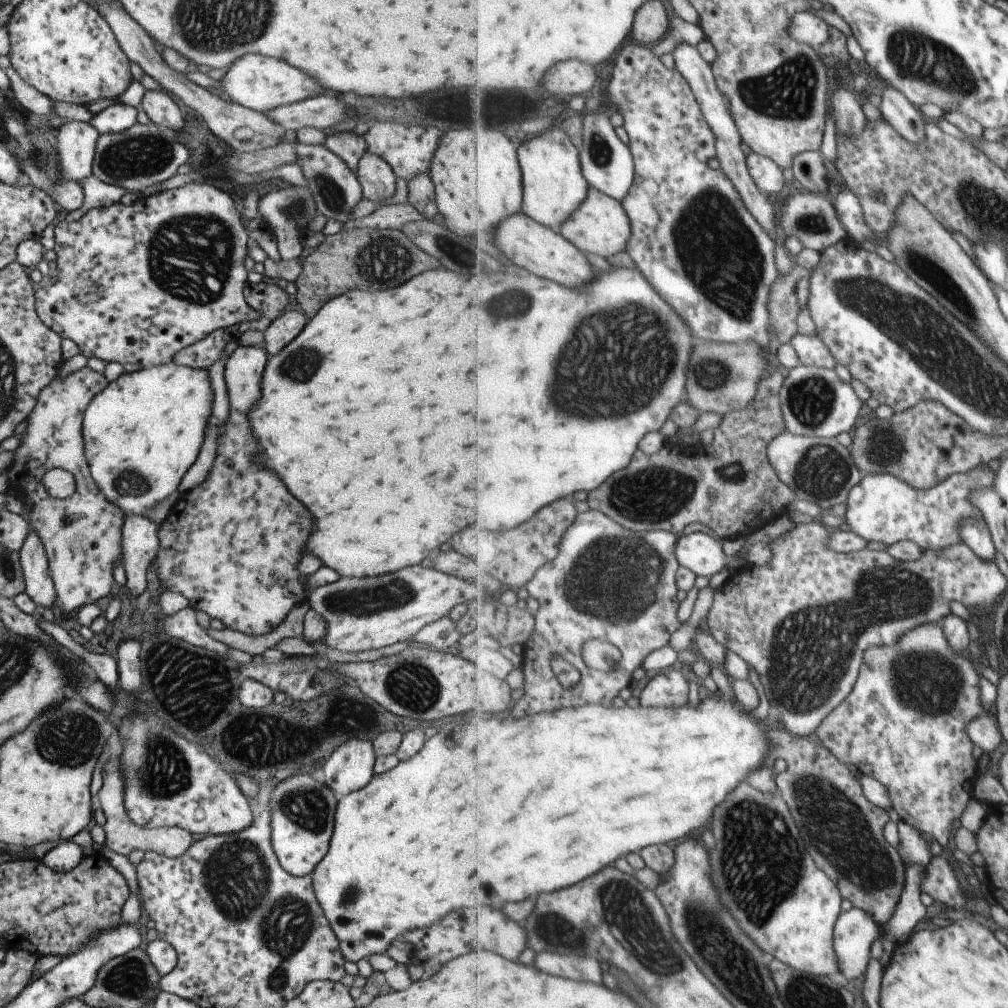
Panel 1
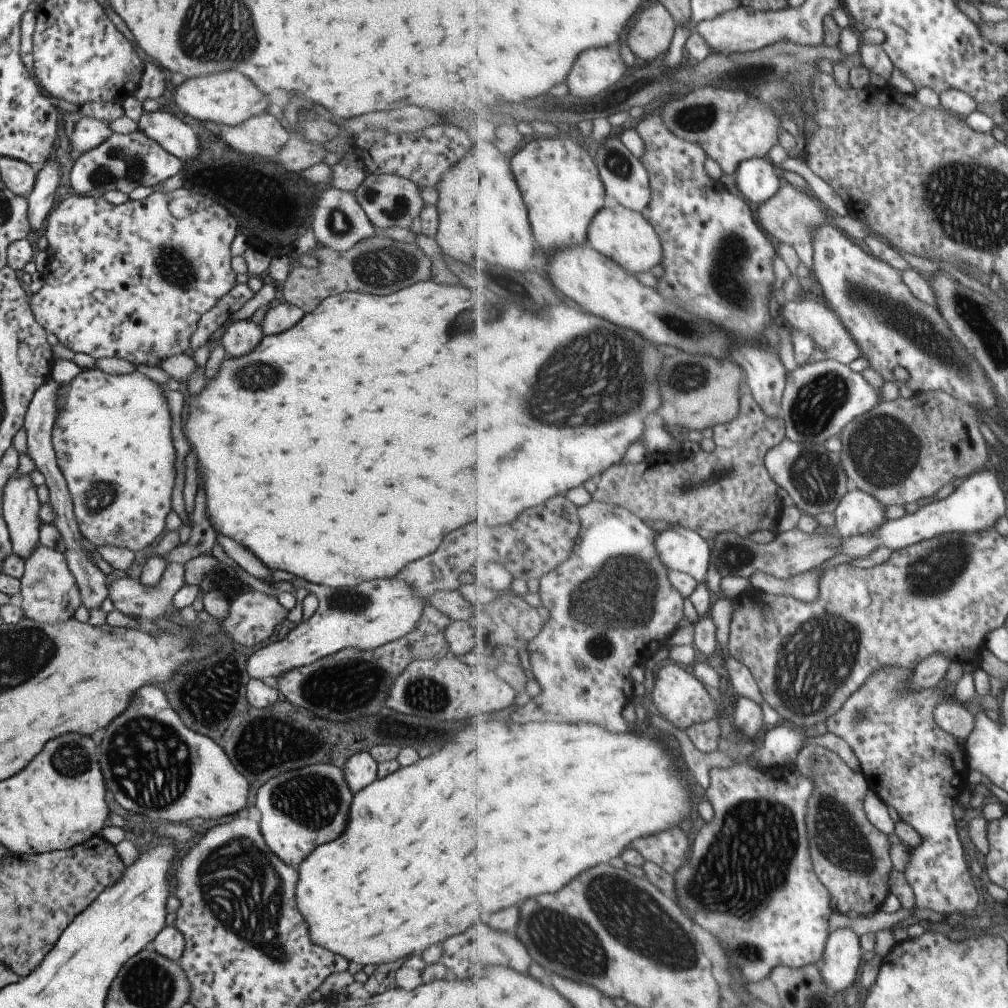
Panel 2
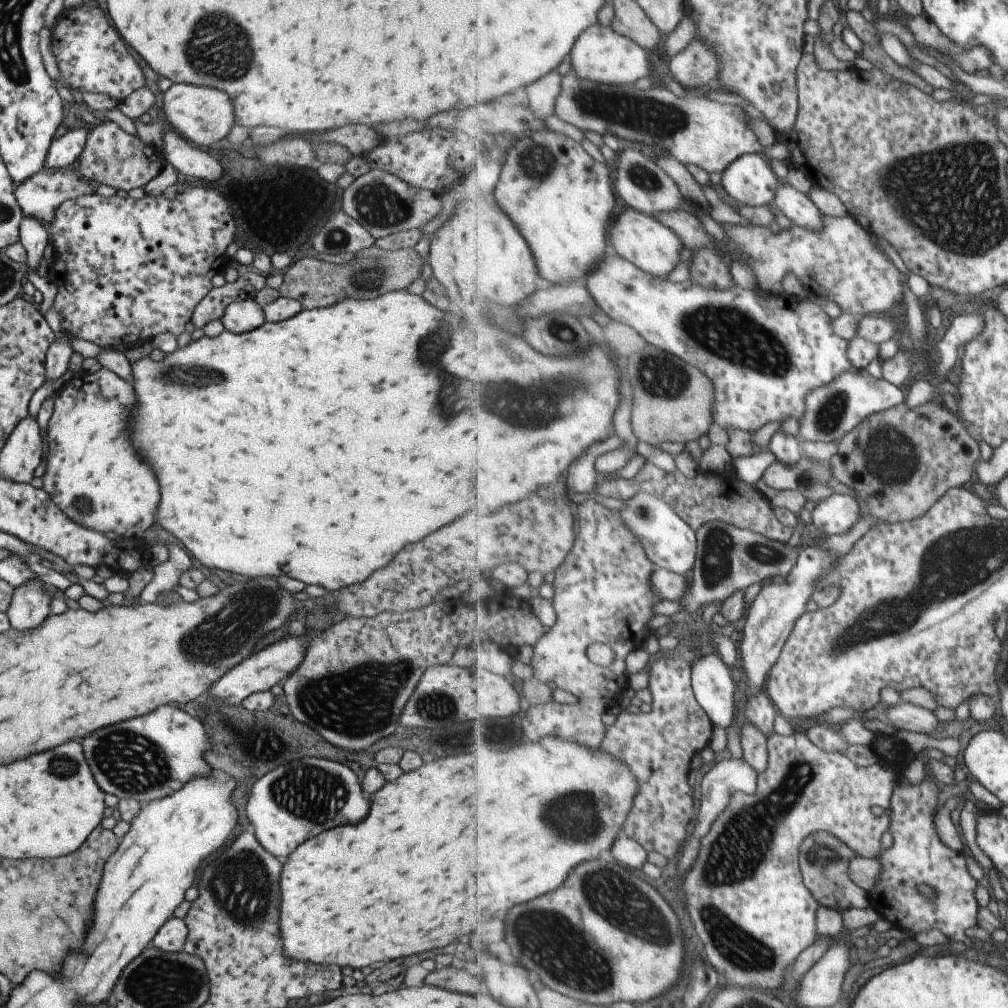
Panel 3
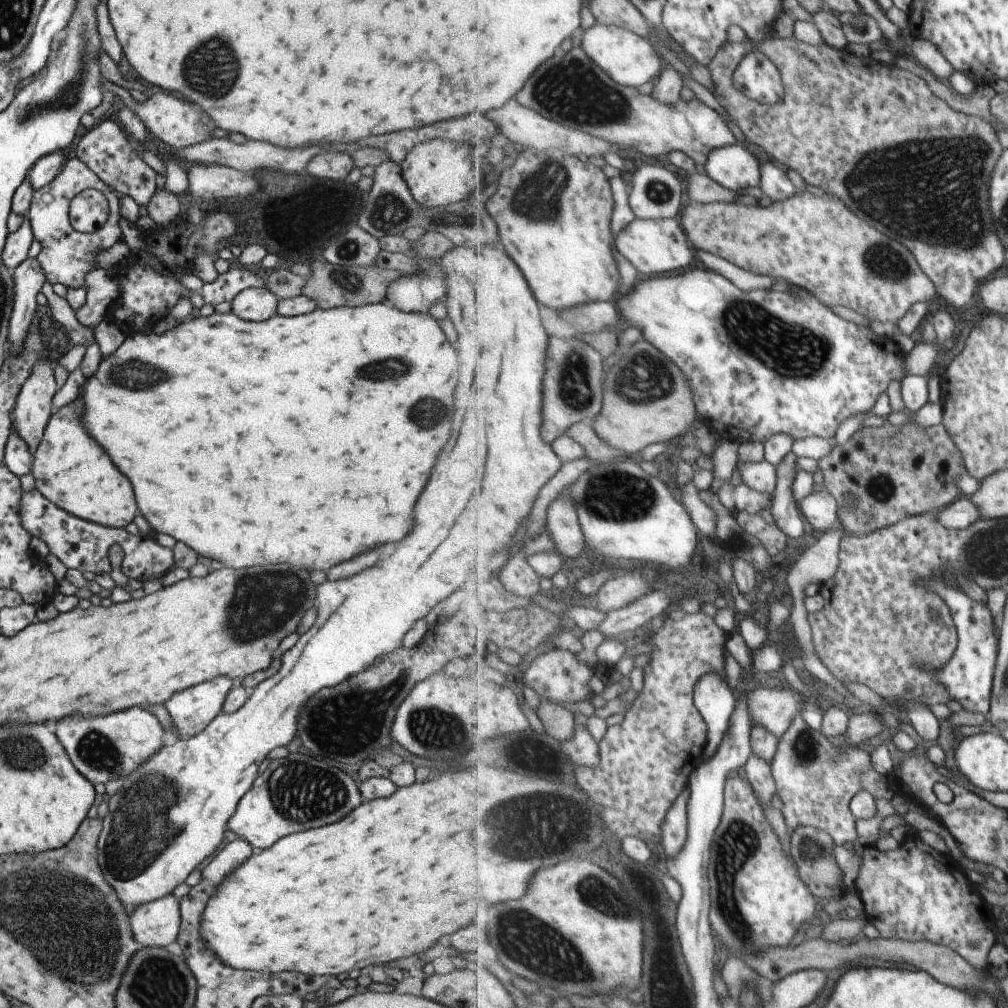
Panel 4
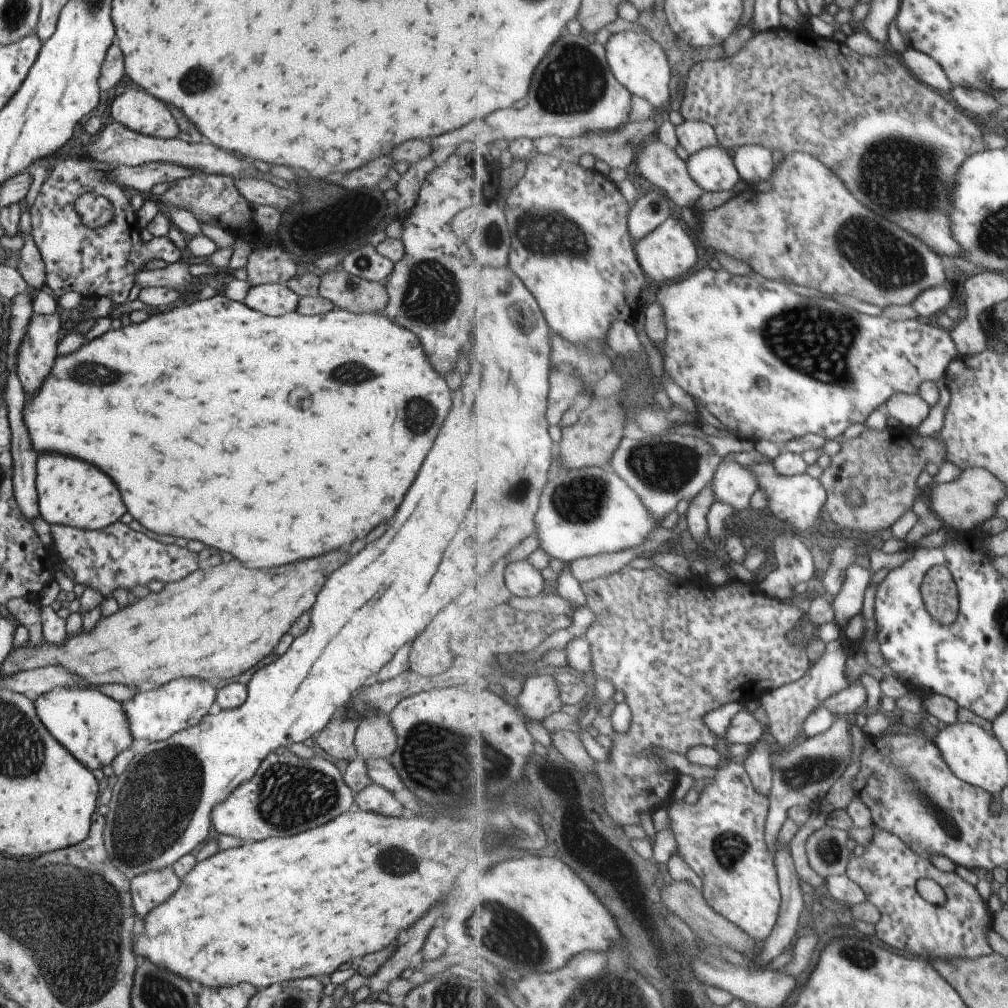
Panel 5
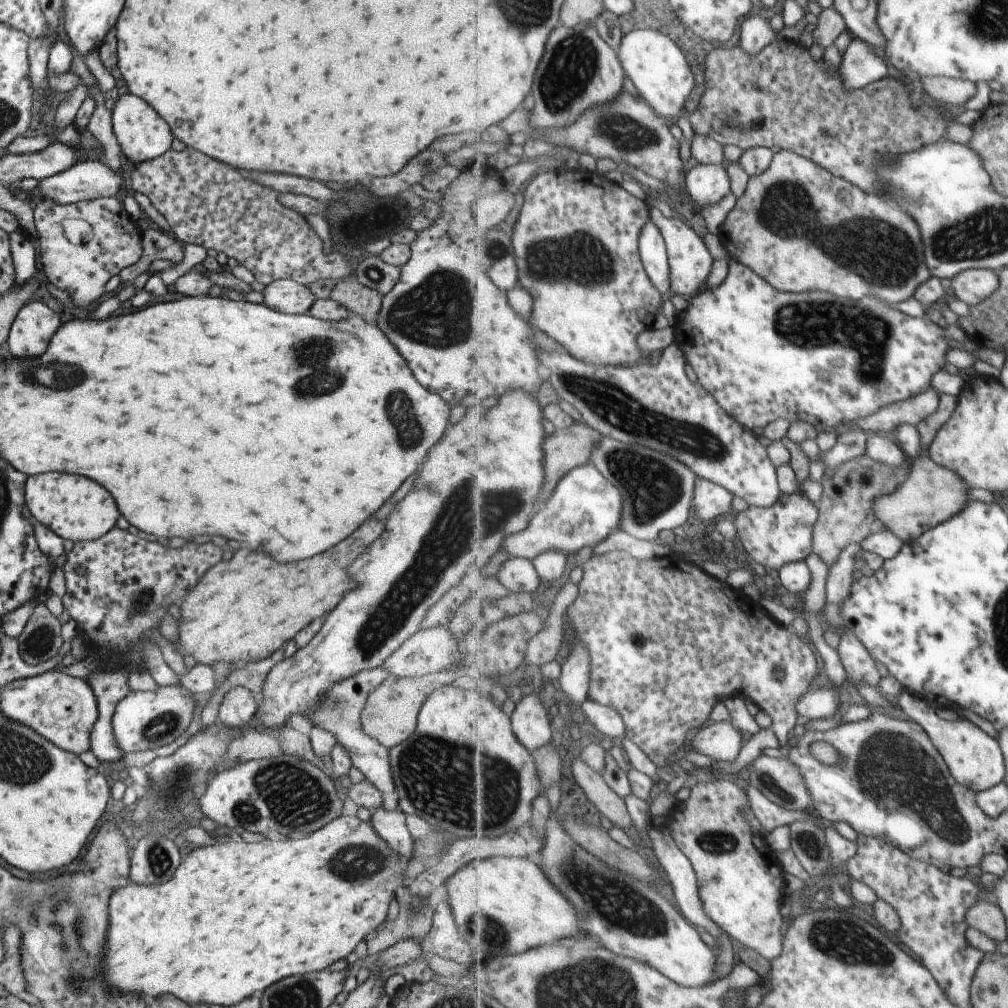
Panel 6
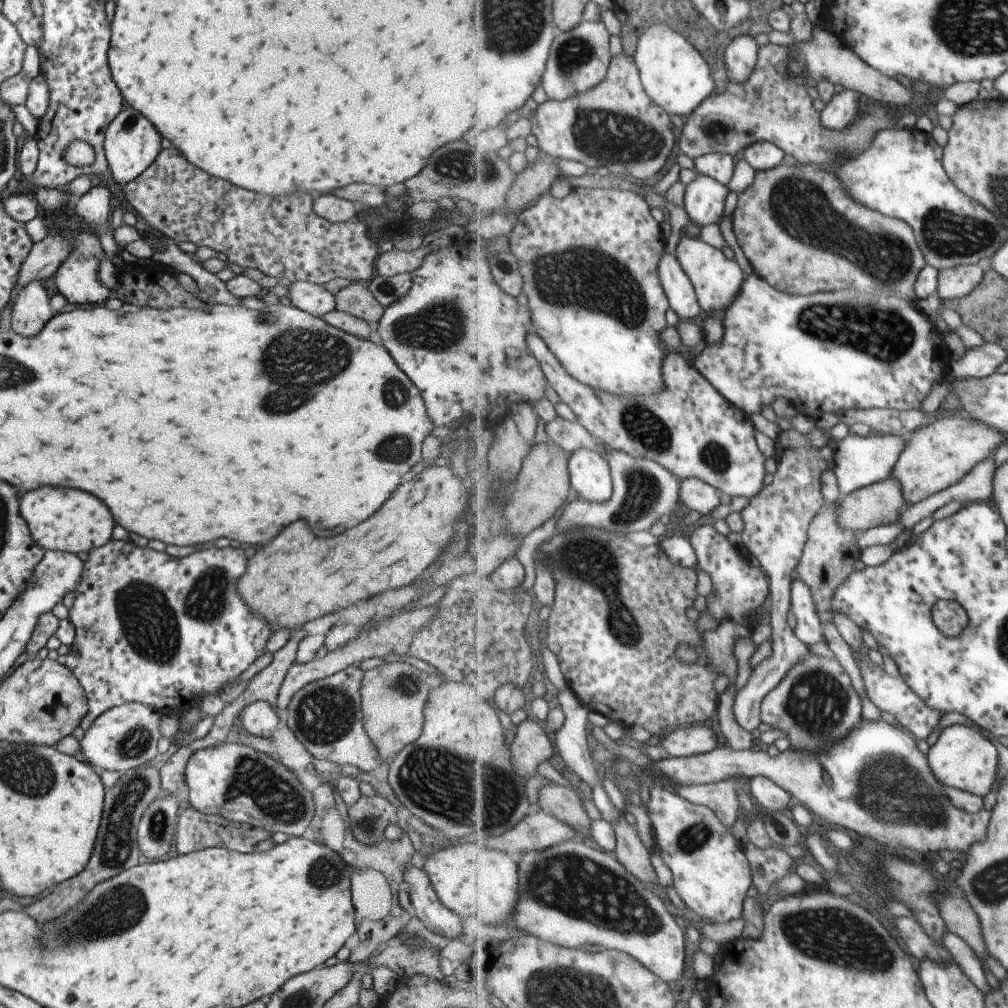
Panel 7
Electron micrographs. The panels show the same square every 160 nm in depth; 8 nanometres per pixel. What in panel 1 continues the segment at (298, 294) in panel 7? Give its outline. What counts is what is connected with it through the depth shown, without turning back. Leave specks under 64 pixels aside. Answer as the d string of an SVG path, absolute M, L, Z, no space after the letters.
M238 346L224 362L223 382L225 383L229 411L226 422L223 422L223 425L219 427L216 434L216 455L215 458L213 458L211 472L205 476L205 480L203 480L199 486L195 486L195 488L181 494L173 506L171 506L166 517L157 525L156 533L159 546L149 564L149 566L153 568L153 572L155 572L155 576L157 576L158 590L164 590L165 593L180 594L187 600L188 607L193 609L194 612L201 610L201 612L207 614L210 619L215 618L215 620L220 620L226 626L225 628L254 637L259 637L270 630L276 629L276 626L284 620L287 613L293 607L297 607L303 604L303 602L309 606L310 594L315 590L314 588L305 588L305 590L303 590L301 584L307 580L307 576L299 576L299 572L297 572L299 558L303 556L303 554L301 554L301 546L303 546L303 542L305 542L305 534L309 534L309 526L313 524L313 522L309 522L309 518L311 518L311 516L309 516L309 510L305 510L305 506L303 506L301 502L297 502L295 498L291 498L291 494L285 490L285 486L281 486L281 480L279 480L273 472L261 470L261 466L257 466L255 458L251 456L251 452L255 450L257 442L255 442L253 436L249 434L249 424L247 424L247 420L245 420L245 418L247 418L245 414L249 412L249 408L257 402L257 398L259 398L259 394L261 394L260 382L266 359L267 356L262 348L255 346Z

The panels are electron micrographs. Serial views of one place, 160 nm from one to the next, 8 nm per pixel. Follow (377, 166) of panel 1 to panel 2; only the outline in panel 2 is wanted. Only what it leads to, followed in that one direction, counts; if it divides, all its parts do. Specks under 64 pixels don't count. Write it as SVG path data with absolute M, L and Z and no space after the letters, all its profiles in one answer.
M379 170L367 172L357 190L352 193L362 211L368 216L369 222L380 229L388 226L412 228L417 223L418 214L423 205L418 195L418 186L413 182L402 176Z

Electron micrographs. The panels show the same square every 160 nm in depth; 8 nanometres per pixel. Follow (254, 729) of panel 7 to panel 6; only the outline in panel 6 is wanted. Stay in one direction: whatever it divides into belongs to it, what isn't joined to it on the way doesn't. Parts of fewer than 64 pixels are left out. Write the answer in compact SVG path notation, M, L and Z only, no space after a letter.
M235 687L222 696L218 718L227 727L244 727L256 709L254 696L245 687Z

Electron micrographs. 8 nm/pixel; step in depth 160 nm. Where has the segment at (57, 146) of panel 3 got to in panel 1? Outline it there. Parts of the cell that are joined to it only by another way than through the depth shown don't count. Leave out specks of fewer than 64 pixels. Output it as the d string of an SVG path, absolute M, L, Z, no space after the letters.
M119 101L93 115L88 123L98 130L99 135L121 133L136 122L137 111L138 107Z

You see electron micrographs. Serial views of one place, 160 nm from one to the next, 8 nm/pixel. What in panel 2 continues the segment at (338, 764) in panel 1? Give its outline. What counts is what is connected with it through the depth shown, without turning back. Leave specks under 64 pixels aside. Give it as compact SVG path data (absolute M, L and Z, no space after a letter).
M367 751L356 752L352 754L343 763L341 772L348 786L348 789L354 793L373 782L376 775L376 762L370 757Z

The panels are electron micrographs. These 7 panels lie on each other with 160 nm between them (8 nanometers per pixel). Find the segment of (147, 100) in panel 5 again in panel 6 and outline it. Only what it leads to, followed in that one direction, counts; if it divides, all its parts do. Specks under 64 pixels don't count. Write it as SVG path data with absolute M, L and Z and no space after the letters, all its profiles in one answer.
M129 92L122 94L114 102L113 109L110 111L110 119L114 137L118 142L121 160L123 160L122 173L124 173L123 170L129 170L141 161L151 160L170 148L173 136L164 118L149 104L145 104L141 98L137 98Z

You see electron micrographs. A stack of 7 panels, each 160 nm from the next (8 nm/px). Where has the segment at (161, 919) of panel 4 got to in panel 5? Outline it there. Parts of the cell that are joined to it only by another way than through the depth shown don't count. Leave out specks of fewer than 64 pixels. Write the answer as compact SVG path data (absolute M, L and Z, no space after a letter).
M167 866L160 871L143 873L129 880L130 897L136 917L143 921L146 913L165 902L165 898L169 898L169 894L177 890L179 882L173 869Z

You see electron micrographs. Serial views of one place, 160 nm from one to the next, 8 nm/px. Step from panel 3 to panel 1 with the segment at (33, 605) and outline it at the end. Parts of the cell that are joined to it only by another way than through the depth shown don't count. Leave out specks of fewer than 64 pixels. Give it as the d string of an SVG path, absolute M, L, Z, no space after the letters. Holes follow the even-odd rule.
M88 367L77 369L62 378L53 377L52 381L44 386L37 395L31 412L27 415L24 433L18 446L12 450L13 456L7 468L2 472L8 481L8 487L15 490L21 500L29 500L30 514L28 525L35 531L44 548L49 564L49 573L56 594L56 604L65 616L83 605L95 603L111 592L113 577L111 571L115 562L124 560L120 545L121 525L124 516L106 501L100 490L94 485L86 458L81 436L82 414L94 395L99 394L108 385L103 373L95 372ZM52 468L67 470L75 481L75 492L66 499L54 499L41 483L43 474Z

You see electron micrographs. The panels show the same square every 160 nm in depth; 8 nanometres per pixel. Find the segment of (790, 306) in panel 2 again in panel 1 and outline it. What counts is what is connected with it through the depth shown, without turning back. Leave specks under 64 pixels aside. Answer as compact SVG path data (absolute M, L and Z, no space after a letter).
M817 332L813 338L795 335L789 342L794 349L799 364L806 367L819 367L820 369L833 369L837 366L834 354L823 344Z

